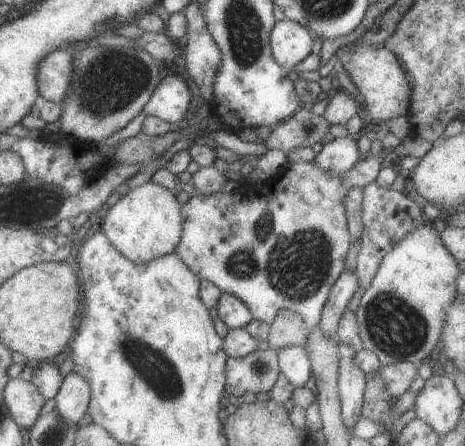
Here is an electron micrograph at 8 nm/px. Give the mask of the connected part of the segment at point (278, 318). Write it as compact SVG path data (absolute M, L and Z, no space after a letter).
M279 310L269 325L268 348L279 351L287 347L304 347L308 331L299 315L293 311Z

